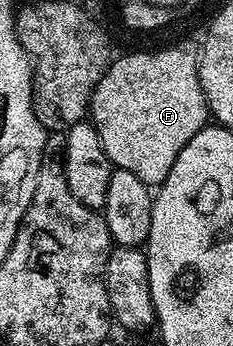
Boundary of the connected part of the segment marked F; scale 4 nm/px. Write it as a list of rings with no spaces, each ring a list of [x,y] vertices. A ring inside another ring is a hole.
[[[158,47],[153,53],[128,53],[125,57],[118,58],[117,61],[115,58],[109,64],[108,70],[102,75],[98,87],[94,87],[90,106],[90,120],[92,126],[98,131],[98,139],[102,139],[102,151],[106,151],[106,155],[112,160],[115,168],[130,171],[130,175],[138,175],[138,179],[142,179],[145,185],[149,187],[159,187],[166,179],[166,175],[170,175],[170,167],[174,167],[174,159],[178,159],[178,151],[182,151],[182,147],[186,147],[186,143],[190,143],[190,139],[194,139],[194,135],[198,135],[198,131],[202,131],[210,121],[208,100],[202,91],[202,83],[200,82],[198,54],[187,50],[186,47],[172,49],[171,51],[168,51],[165,47]]]

